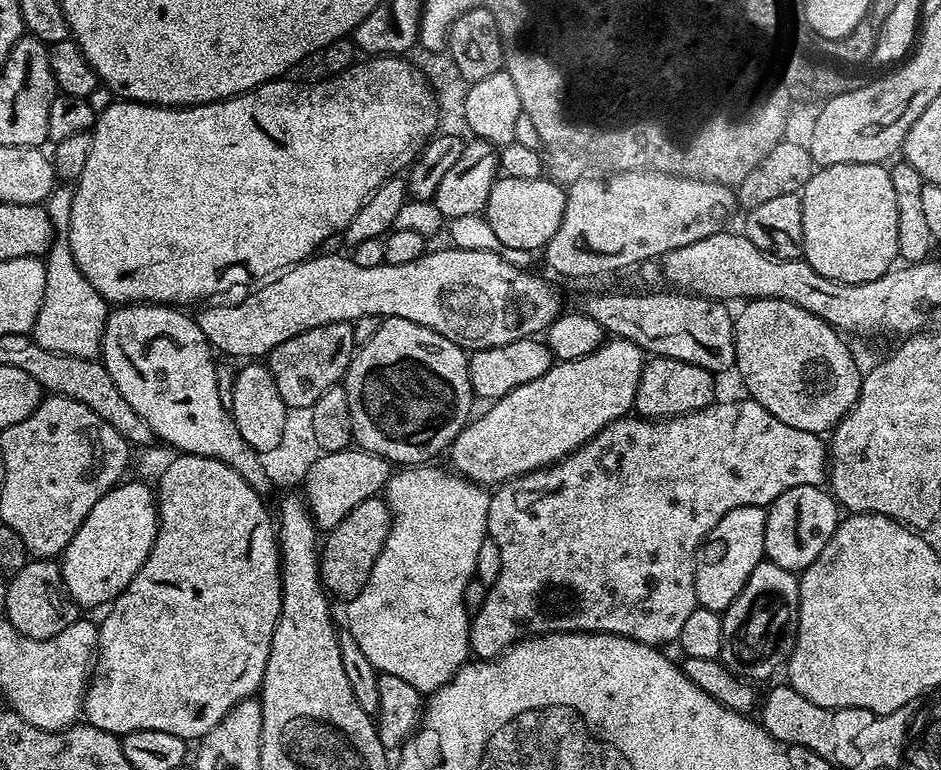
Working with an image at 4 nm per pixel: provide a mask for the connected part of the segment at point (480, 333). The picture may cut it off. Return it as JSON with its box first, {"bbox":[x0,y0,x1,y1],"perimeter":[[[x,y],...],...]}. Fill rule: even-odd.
{"bbox":[194,247,561,358],"perimeter":[[[447,247],[437,252],[429,251],[414,258],[414,262],[385,262],[378,266],[358,266],[358,262],[354,262],[348,254],[316,254],[261,283],[257,287],[261,288],[250,293],[241,304],[220,304],[217,308],[204,306],[200,313],[195,313],[194,319],[217,353],[228,358],[264,358],[274,350],[274,346],[306,330],[334,322],[355,322],[367,315],[377,318],[397,316],[418,322],[450,338],[450,342],[469,353],[535,337],[547,330],[561,315],[560,296],[555,286],[535,276],[535,271],[511,265],[507,257],[499,252]]]}

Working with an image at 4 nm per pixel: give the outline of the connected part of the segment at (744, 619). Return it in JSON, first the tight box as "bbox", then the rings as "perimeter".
{"bbox":[718,558,800,682],"perimeter":[[[767,558],[761,560],[758,566],[754,566],[754,574],[750,574],[746,586],[742,586],[738,598],[734,598],[732,605],[722,614],[724,621],[722,622],[722,650],[718,657],[720,663],[725,668],[730,669],[735,676],[741,676],[749,682],[766,679],[776,668],[776,639],[787,628],[789,631],[790,625],[795,621],[799,610],[800,581],[797,573],[782,570],[782,566],[770,562]]]}

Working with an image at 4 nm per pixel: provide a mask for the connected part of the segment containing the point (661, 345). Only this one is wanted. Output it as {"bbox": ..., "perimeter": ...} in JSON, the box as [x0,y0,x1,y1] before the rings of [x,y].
{"bbox":[578,290,736,374],"perimeter":[[[664,290],[668,292],[650,292],[646,296],[623,296],[620,292],[600,292],[594,296],[584,296],[578,304],[579,311],[584,312],[590,318],[594,318],[594,322],[598,322],[598,326],[603,328],[605,333],[609,337],[619,338],[621,340],[629,340],[634,342],[644,351],[646,354],[651,354],[652,356],[665,356],[666,358],[678,358],[682,362],[687,364],[693,364],[694,366],[702,366],[707,372],[713,374],[721,374],[720,372],[732,372],[736,366],[736,347],[734,346],[734,330],[736,329],[736,321],[734,319],[733,313],[730,311],[728,313],[729,305],[727,303],[718,300],[707,300],[705,296],[694,296],[691,294],[675,294],[673,291]]]}

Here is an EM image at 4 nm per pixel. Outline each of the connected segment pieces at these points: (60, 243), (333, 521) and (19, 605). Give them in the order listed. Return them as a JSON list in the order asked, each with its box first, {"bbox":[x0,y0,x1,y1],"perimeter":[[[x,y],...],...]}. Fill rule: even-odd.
[{"bbox":[31,239,110,360],"perimeter":[[[53,239],[44,260],[46,270],[46,294],[42,298],[42,310],[38,310],[36,325],[31,330],[34,343],[47,351],[74,355],[82,359],[95,360],[101,355],[104,327],[110,313],[108,301],[90,286],[86,274],[78,270],[74,254],[67,239]]]},{"bbox":[302,446,394,530],"perimeter":[[[349,446],[337,452],[321,454],[302,481],[302,495],[308,501],[312,518],[317,529],[331,530],[358,506],[371,496],[380,496],[387,489],[388,479],[394,471],[393,465],[386,458],[373,452],[366,452],[359,446]]]},{"bbox":[3,558,78,640],"perimeter":[[[32,558],[22,570],[11,573],[3,611],[9,624],[23,636],[45,640],[62,634],[78,618],[78,605],[64,585],[64,569],[55,559]]]}]

